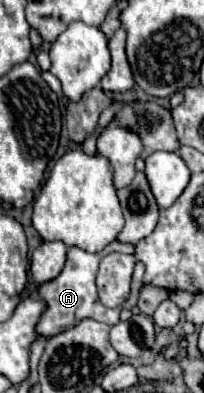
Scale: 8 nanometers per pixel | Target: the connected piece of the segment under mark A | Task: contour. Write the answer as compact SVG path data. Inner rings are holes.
M111 242L109 246L105 246L101 252L97 254L89 254L81 248L69 248L67 250L67 262L65 262L65 268L61 270L61 274L45 284L41 284L37 288L37 298L41 302L45 302L45 310L35 326L35 332L39 336L55 336L55 334L61 334L63 330L79 324L83 318L95 318L99 322L105 322L105 324L117 324L119 322L119 312L123 308L131 310L135 304L137 304L137 296L139 296L139 290L143 286L143 264L137 262L137 270L133 274L133 282L131 282L131 296L117 308L105 308L97 296L97 286L95 286L95 276L97 276L97 266L99 266L99 260L111 252L123 252L123 254L133 254L135 252L135 246L131 244L123 244L123 242Z

